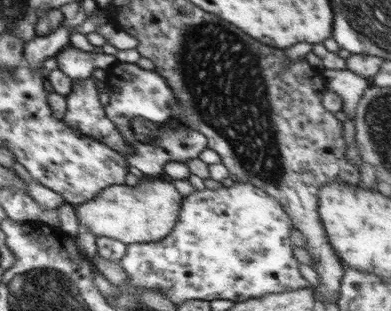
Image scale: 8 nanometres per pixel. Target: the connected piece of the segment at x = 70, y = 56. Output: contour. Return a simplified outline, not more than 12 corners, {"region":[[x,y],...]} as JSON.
{"region":[[69,45],[57,54],[58,70],[71,80],[107,71],[115,55]]}

